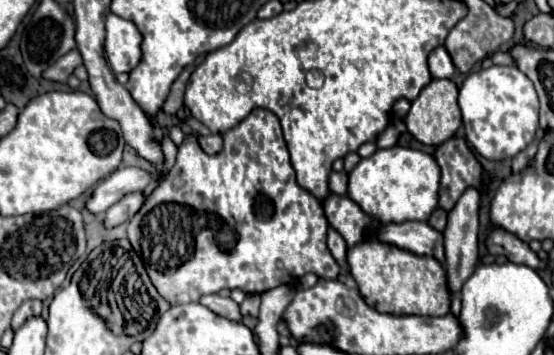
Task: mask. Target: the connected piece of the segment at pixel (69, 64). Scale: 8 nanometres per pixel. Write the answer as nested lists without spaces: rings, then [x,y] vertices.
[[[72,49],[70,53],[66,53],[64,57],[60,57],[54,65],[50,65],[42,77],[50,79],[50,81],[58,81],[58,83],[66,83],[68,77],[74,73],[74,69],[82,65],[82,55],[78,49]]]

